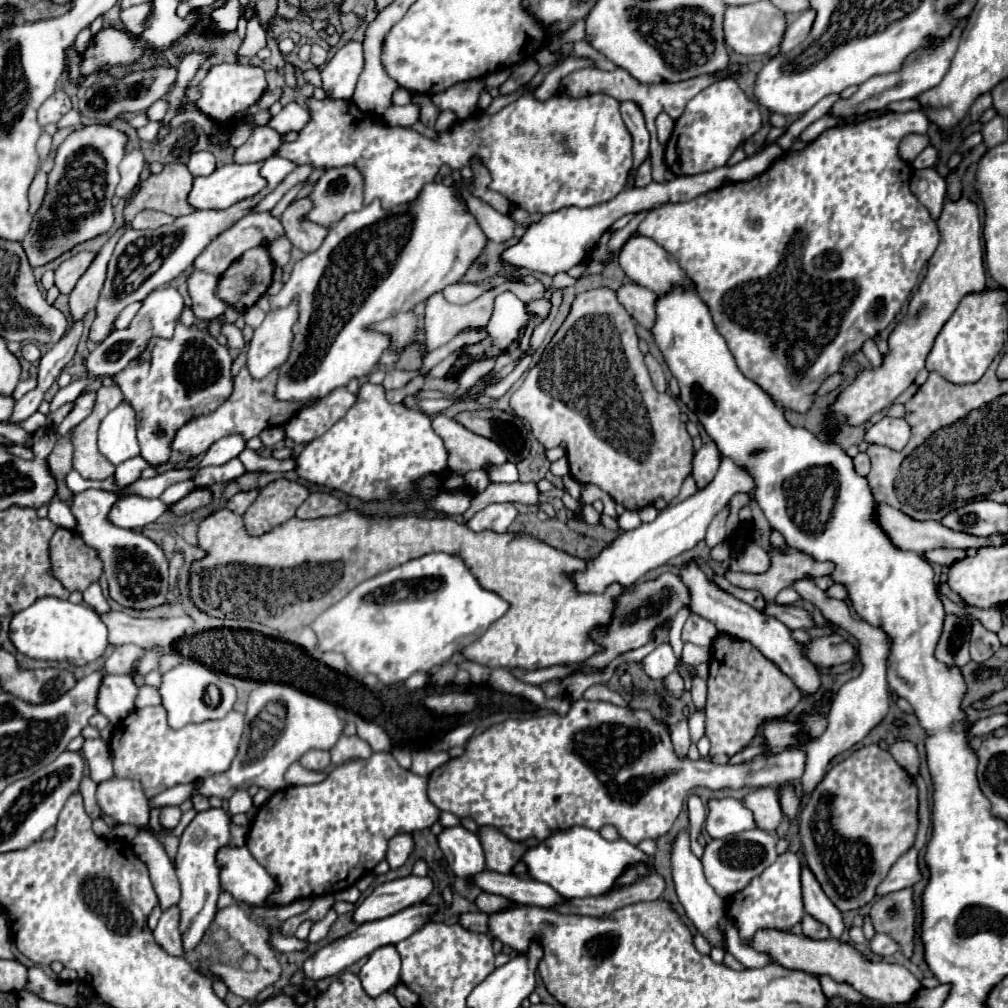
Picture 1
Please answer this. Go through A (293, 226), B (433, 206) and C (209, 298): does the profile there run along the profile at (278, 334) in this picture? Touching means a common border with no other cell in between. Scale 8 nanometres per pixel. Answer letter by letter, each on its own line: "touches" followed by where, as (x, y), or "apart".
A: apart
B: touches (292, 328)
C: apart

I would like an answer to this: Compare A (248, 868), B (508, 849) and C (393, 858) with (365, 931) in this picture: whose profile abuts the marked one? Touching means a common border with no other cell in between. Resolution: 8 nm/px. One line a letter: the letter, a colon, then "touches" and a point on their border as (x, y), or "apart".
A: apart
B: apart
C: apart

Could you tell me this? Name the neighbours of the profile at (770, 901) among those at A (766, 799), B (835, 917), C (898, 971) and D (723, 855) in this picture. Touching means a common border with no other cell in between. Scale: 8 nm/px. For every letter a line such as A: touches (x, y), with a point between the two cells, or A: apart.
A: apart
B: touches (800, 884)
C: touches (768, 929)
D: touches (753, 878)

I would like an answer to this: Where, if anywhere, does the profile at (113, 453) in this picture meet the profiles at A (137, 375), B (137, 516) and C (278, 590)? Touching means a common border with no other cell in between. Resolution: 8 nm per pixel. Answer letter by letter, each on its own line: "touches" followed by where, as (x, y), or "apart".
A: touches (136, 424)
B: apart
C: apart

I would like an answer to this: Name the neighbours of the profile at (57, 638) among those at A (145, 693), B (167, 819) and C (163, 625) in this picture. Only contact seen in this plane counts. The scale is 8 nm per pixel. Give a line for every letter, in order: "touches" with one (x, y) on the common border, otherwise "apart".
A: apart
B: apart
C: touches (107, 630)

